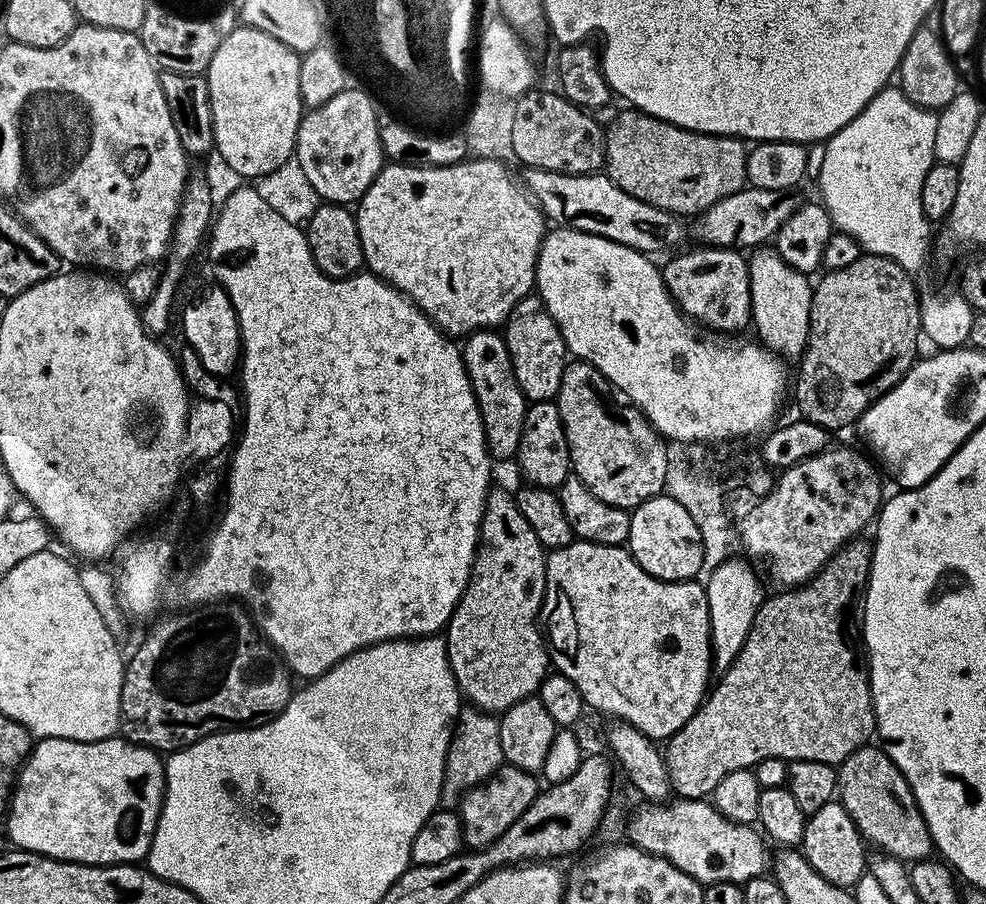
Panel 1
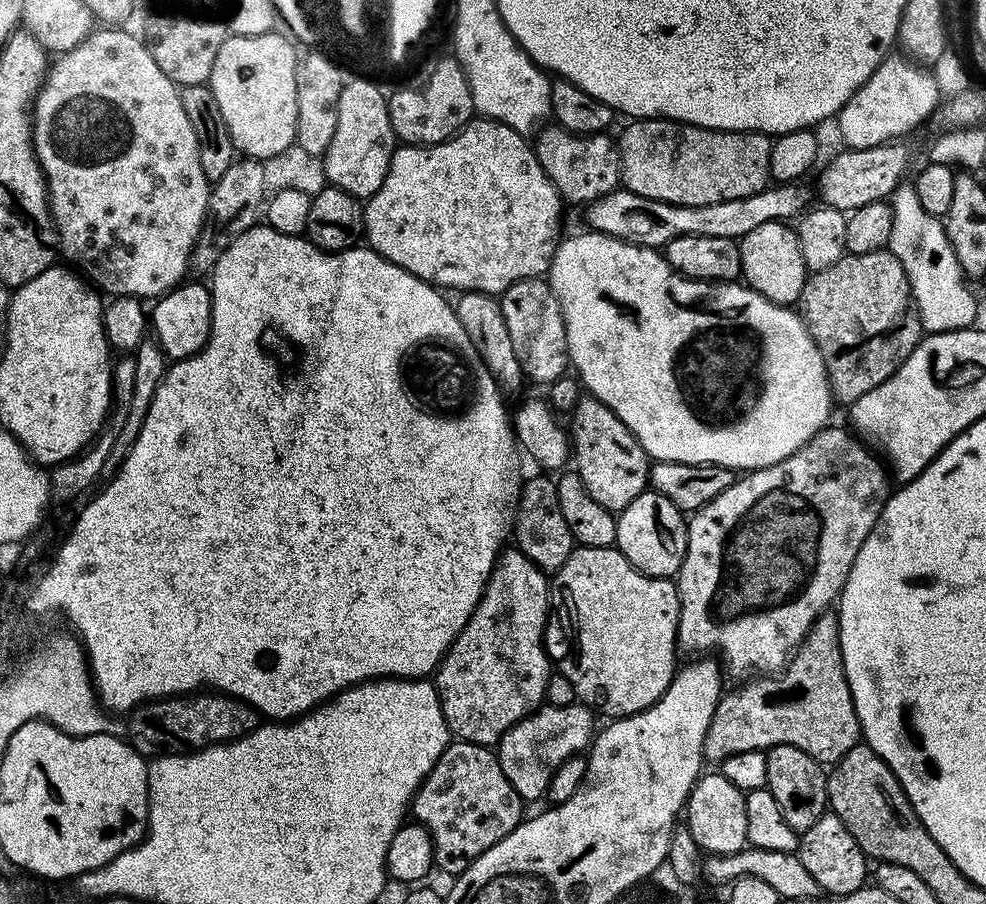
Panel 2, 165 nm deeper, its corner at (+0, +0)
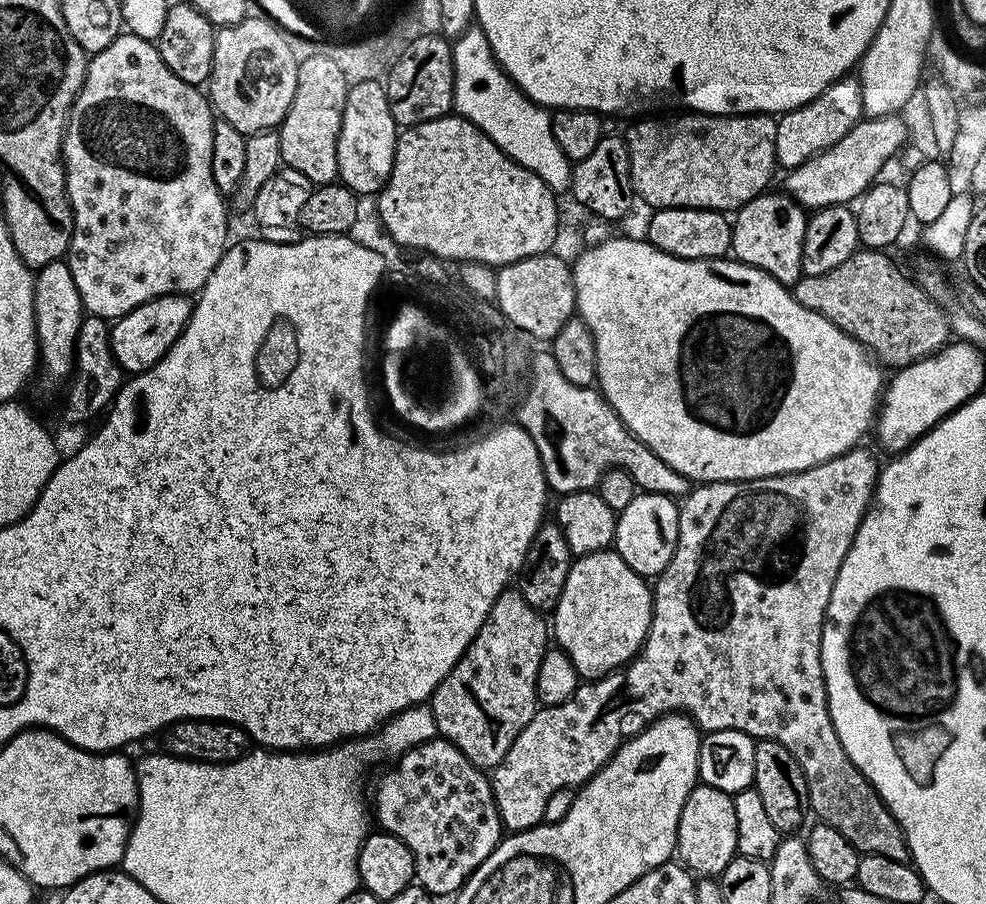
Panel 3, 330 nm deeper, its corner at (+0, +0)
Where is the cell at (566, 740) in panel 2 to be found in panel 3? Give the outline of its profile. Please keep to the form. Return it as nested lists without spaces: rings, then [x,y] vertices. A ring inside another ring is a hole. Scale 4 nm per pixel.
[[[857,446],[850,449],[849,452],[838,454],[834,458],[830,458],[818,466],[807,468],[801,472],[788,472],[784,476],[764,476],[760,480],[718,480],[715,482],[704,482],[699,486],[693,487],[683,503],[679,505],[680,521],[678,522],[678,546],[674,550],[674,558],[670,558],[666,570],[662,570],[659,576],[655,577],[654,580],[654,591],[652,593],[652,621],[650,622],[650,630],[644,639],[644,645],[640,647],[640,653],[638,653],[634,659],[628,661],[624,667],[608,673],[608,675],[603,676],[601,680],[589,680],[577,684],[574,694],[566,702],[537,707],[534,718],[530,718],[530,722],[526,722],[522,734],[518,734],[518,738],[514,738],[514,746],[510,746],[510,750],[506,750],[506,758],[502,758],[502,762],[498,762],[498,766],[491,769],[490,779],[492,781],[492,789],[494,790],[494,798],[498,806],[498,814],[502,818],[505,829],[507,829],[509,833],[513,833],[524,832],[528,828],[535,828],[537,824],[544,820],[546,801],[550,799],[550,794],[554,794],[554,790],[562,790],[563,788],[576,790],[587,784],[588,779],[596,772],[600,771],[600,769],[604,767],[604,763],[620,749],[621,744],[624,743],[626,738],[637,736],[643,728],[647,728],[652,721],[658,719],[660,716],[665,714],[687,714],[692,717],[692,720],[696,723],[696,727],[703,730],[705,733],[717,732],[718,730],[738,730],[739,732],[745,732],[747,736],[751,736],[756,740],[773,740],[782,746],[786,746],[786,750],[790,750],[790,754],[794,754],[794,759],[797,760],[798,766],[802,766],[802,774],[806,774],[806,782],[808,783],[808,806],[811,815],[813,817],[816,816],[815,819],[819,821],[819,823],[825,824],[826,826],[834,826],[834,830],[838,830],[838,834],[842,834],[842,838],[846,838],[846,842],[853,844],[856,851],[863,855],[882,854],[882,858],[894,858],[894,862],[902,862],[903,864],[909,863],[908,843],[902,834],[902,830],[898,826],[898,822],[892,817],[886,805],[881,802],[880,795],[872,789],[870,781],[868,781],[868,779],[850,762],[846,750],[842,750],[842,742],[838,738],[838,734],[834,730],[834,722],[830,718],[828,695],[826,694],[826,686],[824,685],[824,671],[822,670],[822,662],[820,661],[820,639],[822,638],[824,615],[828,609],[830,594],[834,590],[834,582],[838,578],[838,570],[842,566],[842,562],[846,558],[846,554],[854,542],[854,534],[858,534],[858,526],[862,522],[862,518],[868,513],[872,503],[872,494],[876,490],[877,479],[878,463],[876,464],[875,458],[864,449],[864,446]]]

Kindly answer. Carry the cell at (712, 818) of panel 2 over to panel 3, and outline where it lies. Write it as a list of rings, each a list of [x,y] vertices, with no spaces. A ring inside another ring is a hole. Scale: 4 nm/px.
[[[696,783],[686,798],[686,806],[682,806],[682,818],[678,818],[678,830],[676,831],[675,855],[679,863],[683,864],[689,872],[700,878],[716,878],[726,866],[738,855],[738,821],[734,818],[733,793],[714,790],[709,784]]]

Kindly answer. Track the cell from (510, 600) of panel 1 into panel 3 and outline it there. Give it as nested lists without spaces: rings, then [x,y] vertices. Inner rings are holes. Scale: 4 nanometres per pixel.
[[[505,590],[490,606],[490,614],[486,614],[486,622],[482,622],[482,630],[470,642],[470,646],[458,658],[454,670],[442,678],[442,682],[430,697],[430,707],[434,714],[436,731],[443,739],[452,743],[474,766],[491,770],[506,758],[506,750],[514,746],[514,738],[522,734],[526,722],[534,718],[538,707],[536,698],[536,679],[538,666],[542,666],[544,653],[550,647],[550,624],[547,619],[522,598],[518,590]]]

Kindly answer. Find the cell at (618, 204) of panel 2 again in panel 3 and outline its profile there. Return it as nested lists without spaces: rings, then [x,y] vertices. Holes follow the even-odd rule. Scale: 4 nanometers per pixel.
[[[897,114],[895,116],[870,116],[860,119],[849,132],[842,134],[842,138],[838,138],[838,142],[834,142],[834,146],[822,150],[814,158],[802,162],[802,166],[791,169],[787,173],[787,195],[798,201],[800,207],[805,210],[829,208],[835,204],[851,205],[853,202],[859,201],[866,189],[877,183],[879,176],[876,175],[887,166],[888,159],[907,142],[908,124],[903,120],[904,118],[903,115]]]

